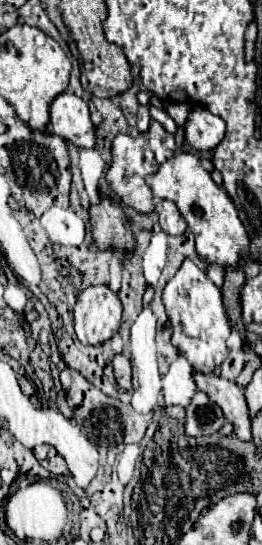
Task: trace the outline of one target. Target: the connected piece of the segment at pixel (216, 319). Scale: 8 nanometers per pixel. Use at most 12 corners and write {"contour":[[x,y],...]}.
{"contour":[[192,260],[166,284],[172,344],[208,374],[228,354],[222,292]]}

